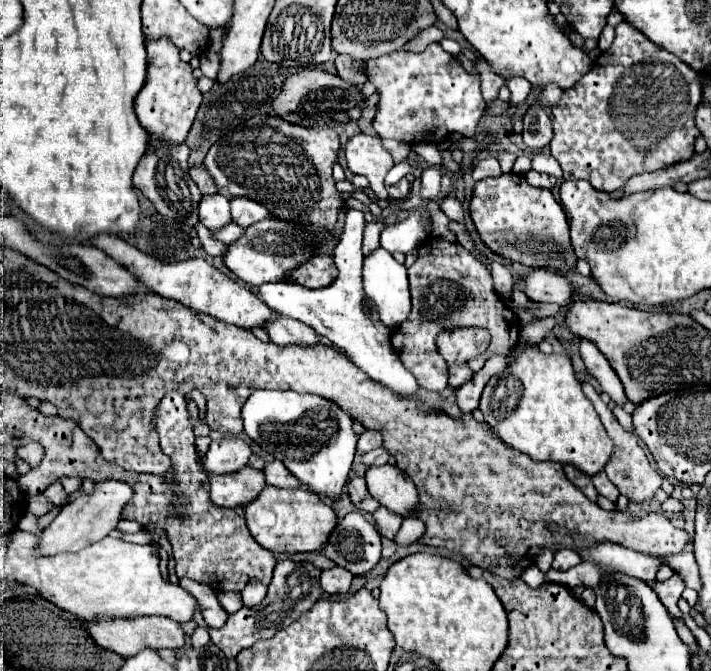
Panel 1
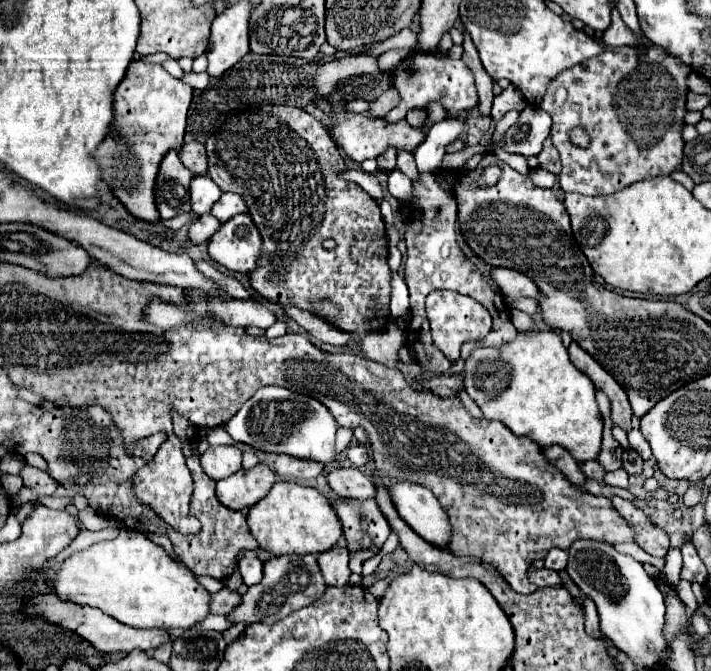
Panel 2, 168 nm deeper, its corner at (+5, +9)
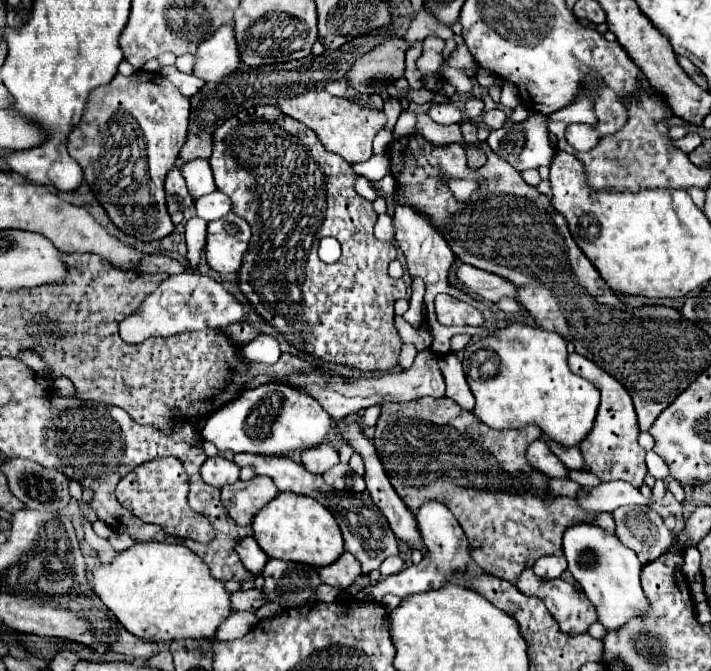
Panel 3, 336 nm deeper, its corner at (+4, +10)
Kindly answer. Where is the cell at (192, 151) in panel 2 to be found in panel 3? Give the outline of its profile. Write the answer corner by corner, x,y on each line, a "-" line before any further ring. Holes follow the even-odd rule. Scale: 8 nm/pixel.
188,134
186,144
180,150
180,162
192,160
208,160
212,154
212,138
210,134

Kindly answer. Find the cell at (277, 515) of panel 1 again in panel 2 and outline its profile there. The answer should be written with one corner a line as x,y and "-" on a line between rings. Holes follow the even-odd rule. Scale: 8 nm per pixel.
285,481
275,483
269,495
247,511
247,523
259,549
269,551
271,555
323,553
333,549
343,535
341,521
333,515
333,507
329,507
329,501
317,489

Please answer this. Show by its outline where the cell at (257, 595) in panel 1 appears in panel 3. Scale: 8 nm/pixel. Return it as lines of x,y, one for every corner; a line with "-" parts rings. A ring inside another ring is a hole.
254,538
240,540
236,544
236,552
238,552
242,564
246,566
246,570
250,570
252,574
260,574
268,562
268,556
260,550
260,546

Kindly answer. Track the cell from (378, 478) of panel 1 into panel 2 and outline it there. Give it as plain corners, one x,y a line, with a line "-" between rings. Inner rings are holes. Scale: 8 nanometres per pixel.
381,473
379,477
389,489
401,519
427,543
437,545
439,549
447,549
451,541
451,523
437,497
421,485
407,481
395,483

